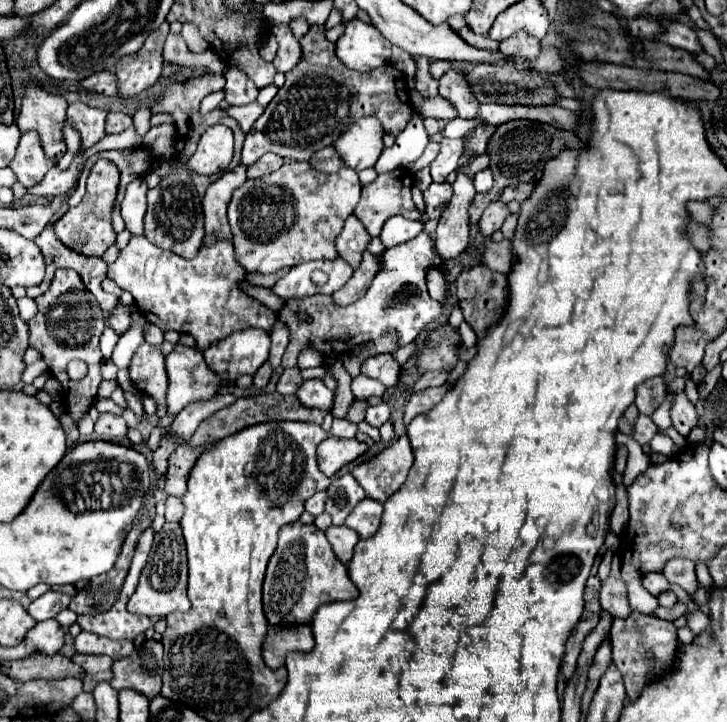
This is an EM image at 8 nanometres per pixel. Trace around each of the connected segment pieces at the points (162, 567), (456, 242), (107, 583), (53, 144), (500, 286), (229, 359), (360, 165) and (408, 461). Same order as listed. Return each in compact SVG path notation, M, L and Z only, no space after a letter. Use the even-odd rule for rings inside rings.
M165 522L165 526L155 534L149 560L141 570L135 594L127 602L131 614L143 616L167 616L171 612L187 612L191 602L187 598L187 552L179 522Z
M459 174L453 184L453 198L439 218L439 226L435 232L435 250L441 260L457 258L465 252L469 240L469 224L467 224L467 206L475 196L473 180Z
M141 516L139 524L133 526L133 530L127 536L121 556L117 558L117 564L107 574L95 576L77 596L73 596L69 610L77 612L77 614L97 614L97 612L103 612L105 608L109 608L117 600L119 588L123 584L123 578L129 570L131 556L137 546L137 538L139 538L141 530L145 530L149 524L151 524L151 518Z
M35 82L25 84L25 96L21 112L17 116L17 126L21 132L37 130L49 158L61 158L65 154L65 142L61 136L61 126L65 120L67 100L57 94L49 94Z
M481 264L463 268L455 280L457 298L465 322L475 330L477 338L485 336L485 328L497 322L503 314L507 302L505 280L507 280L505 274L495 272L493 276L493 272ZM493 284L495 284L495 298L491 298Z
M247 328L245 332L233 332L233 336L207 348L205 362L213 372L217 372L221 384L235 384L239 376L257 372L257 368L267 360L269 346L271 340L267 332Z
M367 116L363 120L357 120L357 124L343 132L341 138L335 142L335 148L345 164L359 172L375 166L377 158L383 152L383 134L385 132L379 120Z
M407 436L395 438L389 448L381 450L367 462L357 464L351 474L357 478L369 498L385 502L407 478L413 466L413 452Z

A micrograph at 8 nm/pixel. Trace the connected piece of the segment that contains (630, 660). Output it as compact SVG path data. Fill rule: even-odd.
M633 612L629 618L621 620L615 618L611 626L611 646L613 646L613 664L623 674L623 682L627 688L627 696L631 702L639 698L639 692L669 676L677 662L679 640L677 640L677 626L667 620L659 620L655 616L637 614Z

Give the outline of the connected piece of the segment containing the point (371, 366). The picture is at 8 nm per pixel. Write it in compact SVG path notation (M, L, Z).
M377 354L361 364L361 374L379 380L385 388L391 388L397 384L399 368L401 366L391 358L391 354Z

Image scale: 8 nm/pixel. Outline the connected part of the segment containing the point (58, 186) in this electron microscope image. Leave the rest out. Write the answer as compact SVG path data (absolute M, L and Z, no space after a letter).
M79 152L75 154L71 166L67 170L59 170L59 168L51 168L47 172L47 176L43 178L41 184L37 184L35 188L31 188L33 194L65 194L77 180L79 172L81 172L81 162L83 162L83 154L85 152Z

